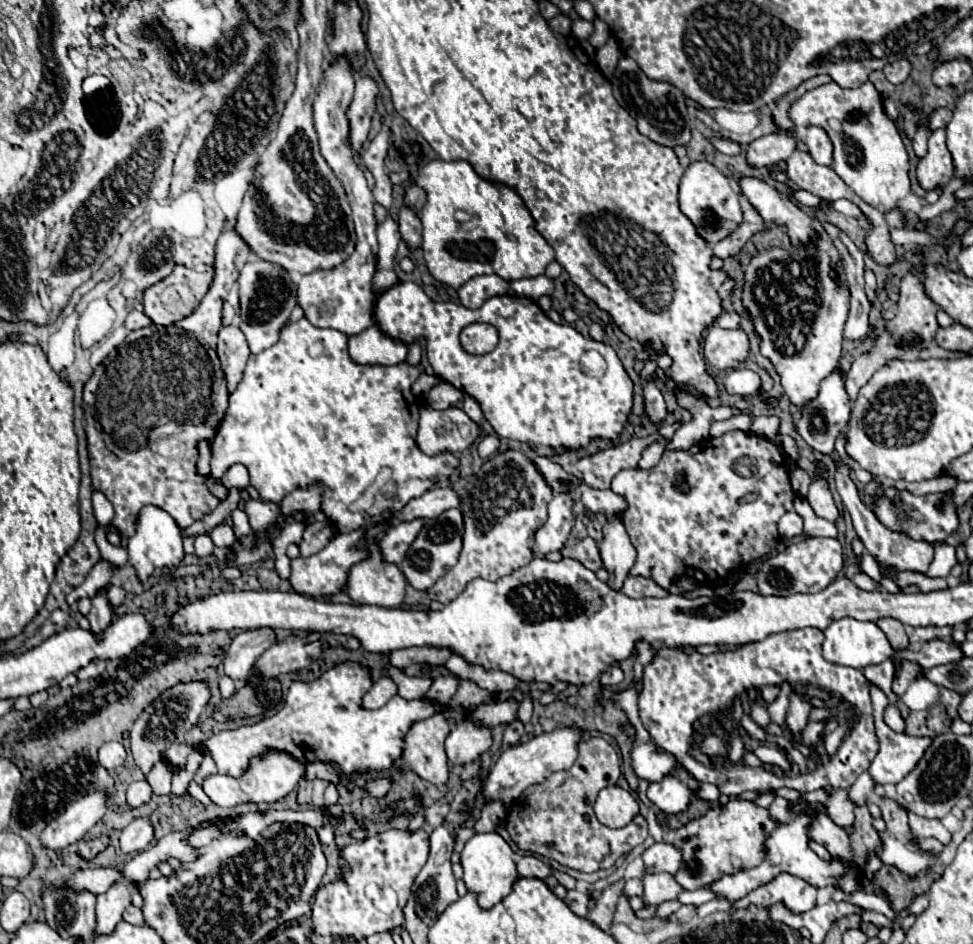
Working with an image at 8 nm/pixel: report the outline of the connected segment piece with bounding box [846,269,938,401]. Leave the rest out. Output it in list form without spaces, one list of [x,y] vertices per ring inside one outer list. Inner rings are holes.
[[[914,269],[914,273],[908,273],[902,279],[900,285],[900,299],[898,299],[898,313],[892,321],[886,323],[884,331],[874,339],[872,347],[862,353],[850,367],[846,377],[846,393],[854,401],[858,397],[858,391],[868,383],[868,379],[874,375],[876,369],[880,369],[890,359],[902,359],[902,361],[916,361],[920,359],[920,351],[926,349],[934,341],[934,333],[938,331],[936,321],[938,305],[926,297],[926,291],[922,289],[922,273],[920,269]]]

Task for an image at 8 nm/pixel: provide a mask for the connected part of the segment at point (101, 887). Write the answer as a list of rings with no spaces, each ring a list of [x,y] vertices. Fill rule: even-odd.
[[[86,869],[86,871],[76,871],[72,879],[68,879],[64,885],[72,887],[74,891],[90,891],[90,893],[104,893],[114,881],[118,881],[118,871],[116,869]]]

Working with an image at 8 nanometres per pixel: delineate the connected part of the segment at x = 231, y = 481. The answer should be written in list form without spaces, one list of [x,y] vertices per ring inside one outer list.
[[[235,464],[231,466],[221,479],[222,485],[226,489],[244,489],[248,485],[248,473],[246,473],[246,467],[242,464]]]

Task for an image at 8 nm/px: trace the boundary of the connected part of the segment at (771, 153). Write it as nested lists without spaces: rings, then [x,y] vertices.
[[[772,133],[772,135],[760,137],[746,147],[746,151],[744,151],[746,163],[752,169],[760,169],[760,167],[768,167],[768,165],[786,161],[786,157],[790,157],[790,153],[796,149],[796,145],[798,145],[796,135]]]

